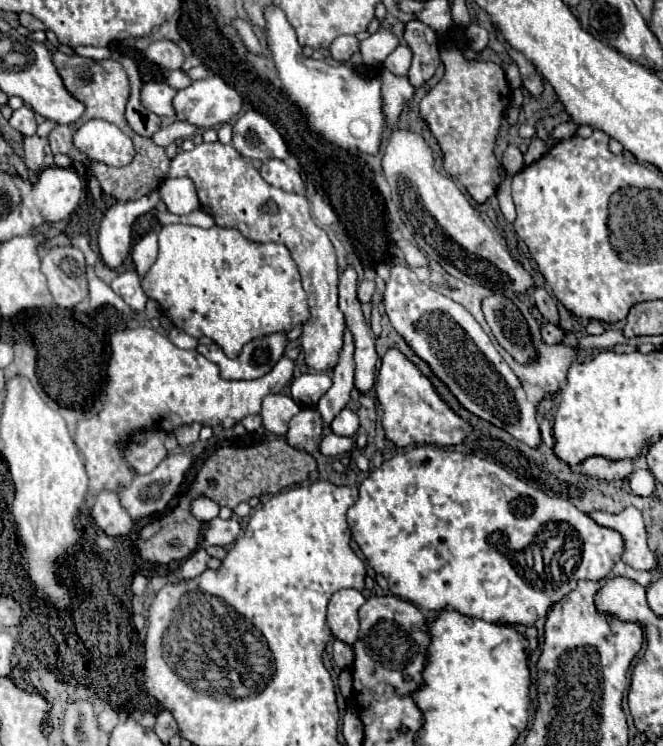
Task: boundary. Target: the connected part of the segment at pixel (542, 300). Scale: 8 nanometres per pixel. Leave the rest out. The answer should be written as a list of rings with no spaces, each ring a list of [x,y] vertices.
[[[534,289],[534,303],[536,303],[538,311],[542,313],[542,317],[544,317],[548,323],[552,323],[552,325],[558,325],[558,323],[560,323],[556,303],[554,303],[554,299],[552,299],[544,289]]]

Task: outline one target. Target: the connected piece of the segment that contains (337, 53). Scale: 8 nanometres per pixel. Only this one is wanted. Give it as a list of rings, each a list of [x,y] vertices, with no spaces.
[[[339,36],[330,45],[332,58],[345,62],[350,59],[360,48],[360,43],[355,36]]]

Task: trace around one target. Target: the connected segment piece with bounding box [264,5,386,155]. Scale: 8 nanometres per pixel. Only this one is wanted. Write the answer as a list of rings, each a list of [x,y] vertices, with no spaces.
[[[278,5],[264,7],[264,41],[270,49],[278,77],[288,91],[292,103],[306,113],[308,127],[332,145],[346,151],[360,151],[376,155],[380,151],[386,119],[382,113],[382,83],[378,79],[364,79],[348,65],[330,65],[320,59],[306,57],[296,39],[294,27]]]

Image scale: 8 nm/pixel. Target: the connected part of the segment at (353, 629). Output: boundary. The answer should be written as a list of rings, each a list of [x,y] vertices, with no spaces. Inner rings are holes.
[[[340,589],[328,603],[328,627],[332,635],[348,645],[358,639],[358,609],[366,603],[366,597],[356,589]]]

